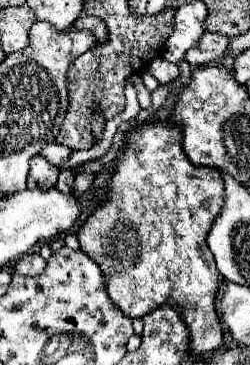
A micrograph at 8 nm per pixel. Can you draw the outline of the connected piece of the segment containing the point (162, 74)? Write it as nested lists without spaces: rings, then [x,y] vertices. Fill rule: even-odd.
[[[157,58],[149,64],[149,72],[159,80],[159,84],[169,84],[179,76],[179,66],[167,62],[165,58]]]

